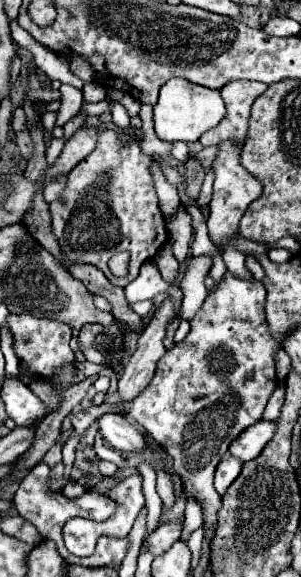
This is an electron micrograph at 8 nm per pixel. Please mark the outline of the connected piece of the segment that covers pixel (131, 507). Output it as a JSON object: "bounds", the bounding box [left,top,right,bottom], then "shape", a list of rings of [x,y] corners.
{"bounds":[105,473,145,537],"shape":[[[135,473],[131,477],[125,477],[109,493],[109,497],[117,503],[117,513],[105,521],[105,533],[107,535],[125,537],[131,531],[131,527],[137,519],[137,513],[145,505],[145,495],[143,495],[141,483],[143,483],[143,477],[139,473]]]}

